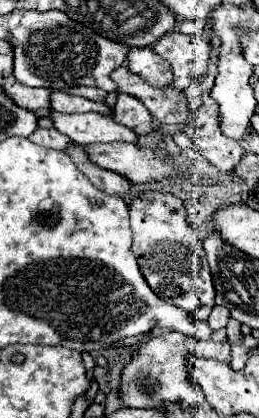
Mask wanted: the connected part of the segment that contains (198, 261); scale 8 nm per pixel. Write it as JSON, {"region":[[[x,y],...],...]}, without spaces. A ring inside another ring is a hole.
{"region":[[[159,190],[141,192],[131,200],[131,228],[133,228],[133,254],[141,268],[143,278],[151,290],[165,302],[193,312],[201,304],[213,304],[215,288],[207,268],[207,256],[197,230],[187,220],[183,202]]]}

